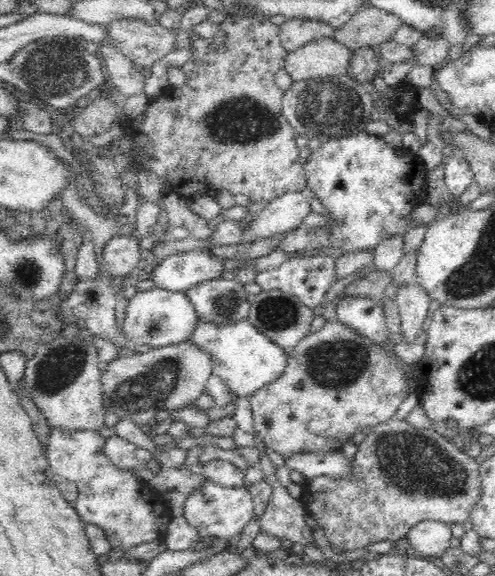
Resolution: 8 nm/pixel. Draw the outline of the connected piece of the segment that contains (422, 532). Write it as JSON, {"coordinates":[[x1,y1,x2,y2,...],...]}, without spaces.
{"coordinates":[[423,521,412,528,407,538,411,550,417,550,427,558,437,560,450,548,450,542,454,536,449,523]]}

